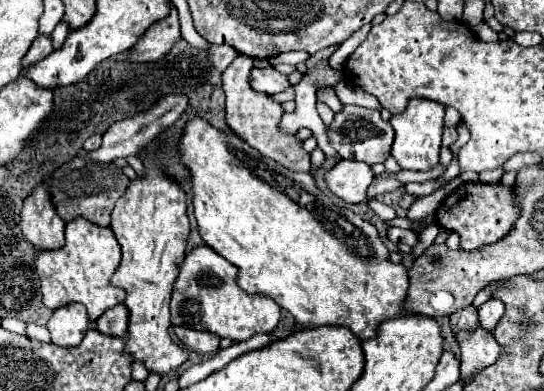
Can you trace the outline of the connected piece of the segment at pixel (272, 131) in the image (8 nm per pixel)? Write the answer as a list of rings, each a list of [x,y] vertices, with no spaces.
[[[238,55],[236,61],[222,73],[222,89],[226,93],[226,123],[232,131],[244,139],[250,147],[258,149],[262,155],[282,163],[290,171],[310,171],[310,155],[300,147],[300,141],[294,135],[280,135],[278,121],[282,117],[282,105],[274,103],[266,95],[258,95],[250,87],[249,76],[253,69],[254,58],[247,55]]]

